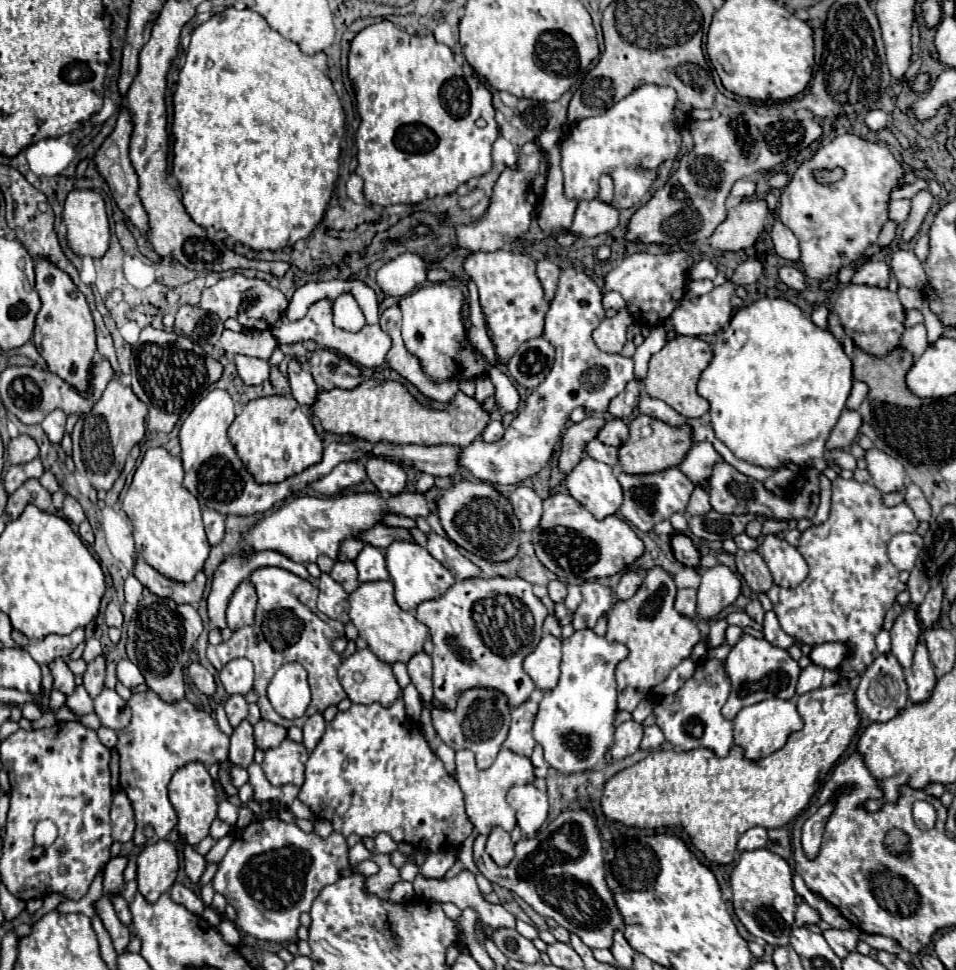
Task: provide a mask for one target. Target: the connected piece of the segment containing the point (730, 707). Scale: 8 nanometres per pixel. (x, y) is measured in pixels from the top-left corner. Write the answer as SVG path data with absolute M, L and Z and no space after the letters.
M743 633L737 645L729 651L725 659L725 671L731 681L731 693L723 707L723 717L731 721L743 707L755 705L759 701L775 699L775 697L787 699L787 701L793 699L801 667L785 649L775 647L765 639L757 639L753 635Z

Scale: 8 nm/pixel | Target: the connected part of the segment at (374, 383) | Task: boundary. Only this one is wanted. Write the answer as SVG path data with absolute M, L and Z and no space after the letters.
M367 379L353 389L319 391L315 403L309 407L311 415L319 419L321 427L335 435L353 435L355 439L371 443L399 443L399 445L439 445L449 443L457 447L467 447L489 423L489 413L475 403L473 397L457 391L453 401L445 411L433 411L421 407L403 387L395 381Z

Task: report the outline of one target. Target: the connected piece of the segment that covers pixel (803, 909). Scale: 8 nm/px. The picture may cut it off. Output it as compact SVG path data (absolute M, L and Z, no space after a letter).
M801 903L795 911L795 923L793 923L793 929L795 927L803 927L805 923L817 923L819 921L819 915L805 903Z

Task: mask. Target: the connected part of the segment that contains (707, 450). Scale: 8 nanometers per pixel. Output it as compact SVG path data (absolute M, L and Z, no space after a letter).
M699 443L689 449L687 457L677 465L677 469L683 471L683 475L687 475L687 479L691 479L691 483L705 485L711 475L711 469L717 461L721 461L721 455L713 449L713 445Z

